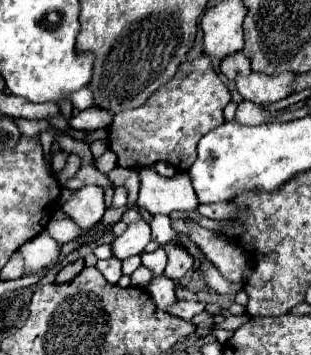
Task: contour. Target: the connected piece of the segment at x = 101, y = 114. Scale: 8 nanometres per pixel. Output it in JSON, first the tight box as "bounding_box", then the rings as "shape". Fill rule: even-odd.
{"bounding_box":[69,106,113,130],"shape":[[[91,106],[87,110],[81,110],[77,116],[69,120],[69,126],[75,130],[99,130],[111,126],[113,114],[109,110],[103,110],[99,106]]]}

